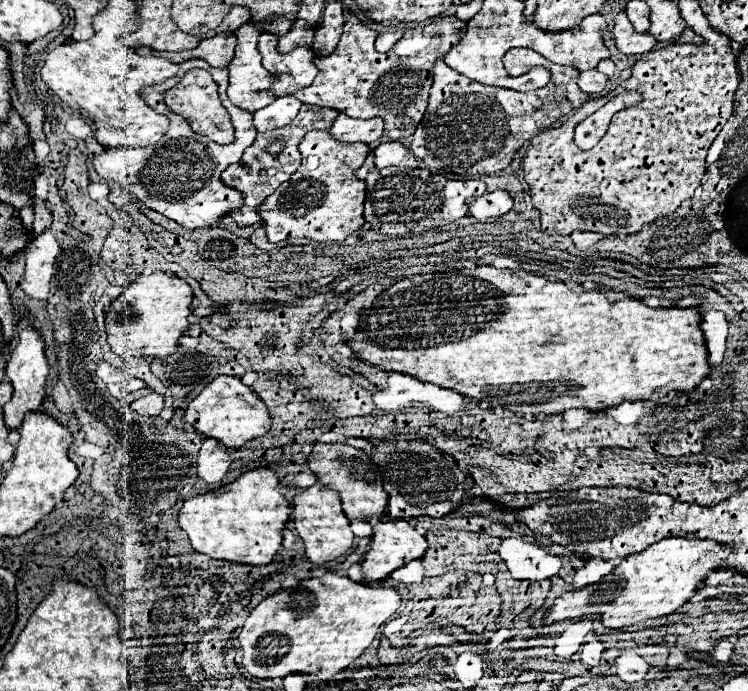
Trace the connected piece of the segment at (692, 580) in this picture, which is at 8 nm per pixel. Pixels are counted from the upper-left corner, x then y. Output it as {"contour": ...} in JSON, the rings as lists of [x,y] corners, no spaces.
{"contour":[[[664,538],[650,548],[626,556],[614,572],[604,576],[598,586],[590,584],[572,592],[560,594],[544,614],[544,624],[562,620],[574,620],[590,614],[598,614],[602,624],[612,630],[628,628],[648,618],[672,614],[682,606],[702,584],[708,572],[716,570],[722,560],[728,558],[730,546],[722,546],[714,540],[688,540],[688,538]]]}

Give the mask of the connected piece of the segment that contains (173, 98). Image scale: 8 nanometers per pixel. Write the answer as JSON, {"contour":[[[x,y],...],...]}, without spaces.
{"contour":[[[206,70],[188,72],[176,88],[172,88],[164,94],[164,98],[166,98],[170,112],[180,114],[196,134],[208,136],[210,140],[214,140],[218,144],[230,144],[234,140],[234,128],[232,128],[230,116],[218,96],[218,84],[214,84],[212,76]]]}

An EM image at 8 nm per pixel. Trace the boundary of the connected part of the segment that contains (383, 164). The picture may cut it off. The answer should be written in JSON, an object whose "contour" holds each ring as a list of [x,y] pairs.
{"contour":[[[386,142],[380,144],[374,150],[376,156],[376,168],[388,168],[388,166],[406,166],[406,168],[416,168],[418,160],[416,156],[400,142]]]}

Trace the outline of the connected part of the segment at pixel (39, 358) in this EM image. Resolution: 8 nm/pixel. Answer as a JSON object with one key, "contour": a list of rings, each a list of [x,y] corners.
{"contour":[[[22,310],[22,318],[20,318],[20,332],[18,332],[18,344],[14,348],[14,354],[6,366],[6,380],[12,384],[14,394],[12,400],[4,406],[4,422],[8,430],[16,430],[20,428],[26,412],[36,412],[40,410],[42,402],[44,402],[44,386],[46,386],[46,378],[48,378],[48,362],[44,356],[44,340],[42,336],[30,326],[28,322],[28,312]]]}

